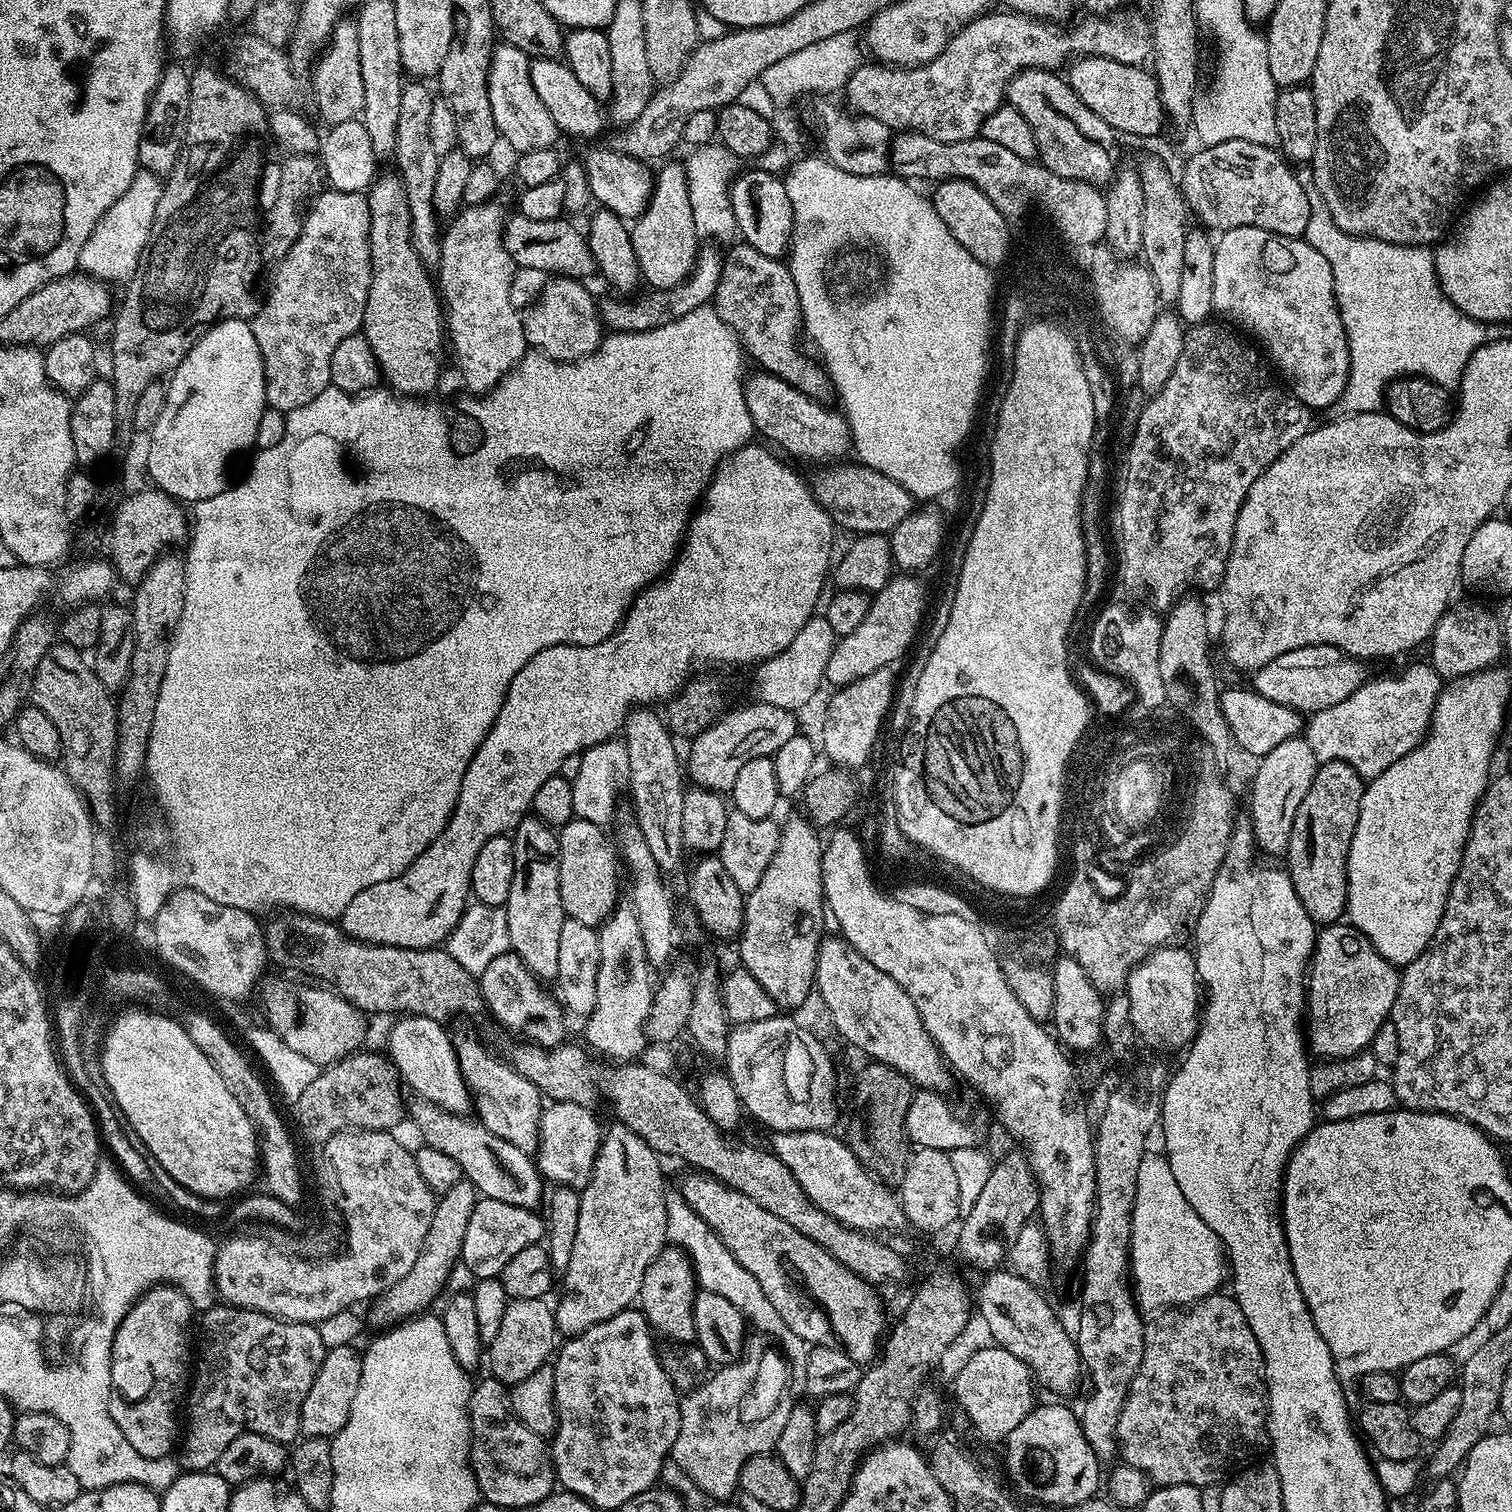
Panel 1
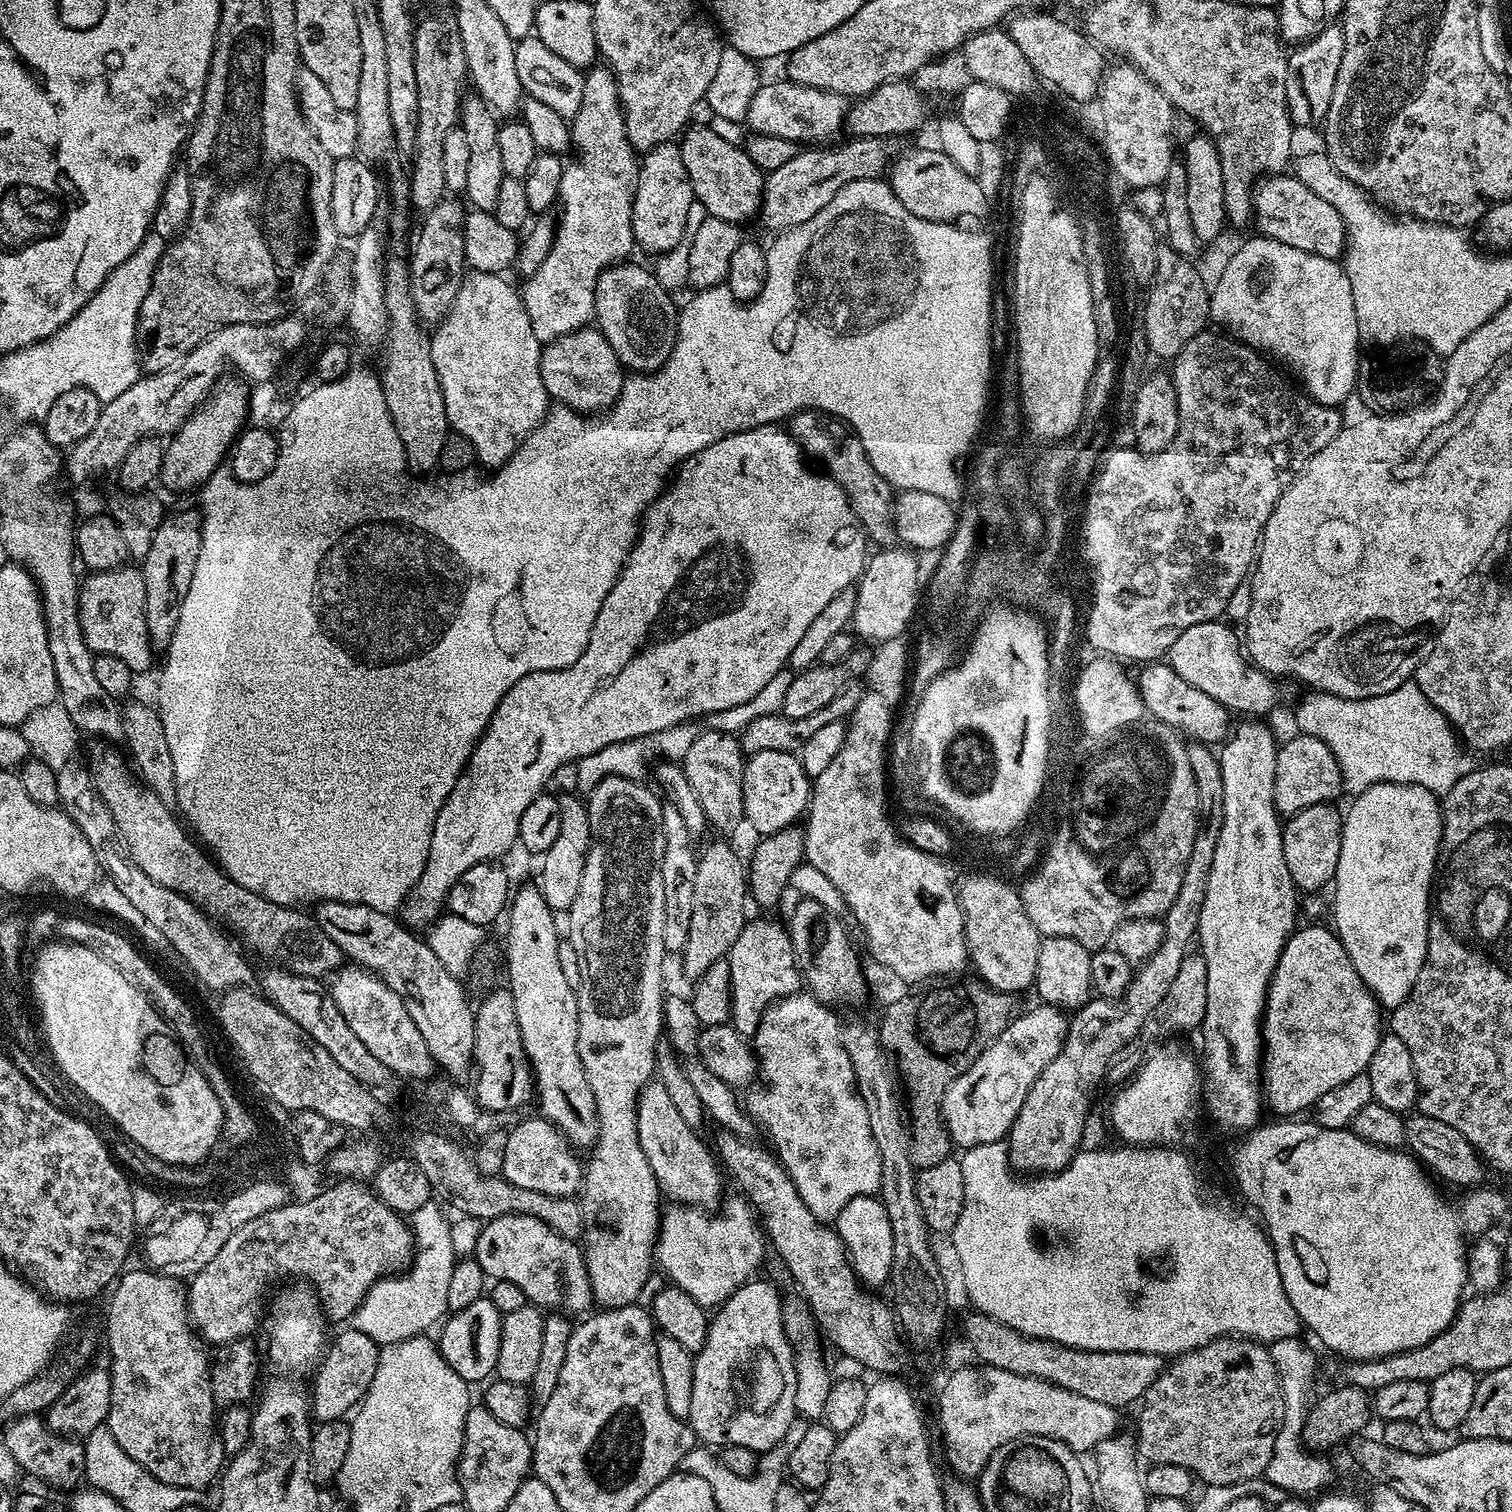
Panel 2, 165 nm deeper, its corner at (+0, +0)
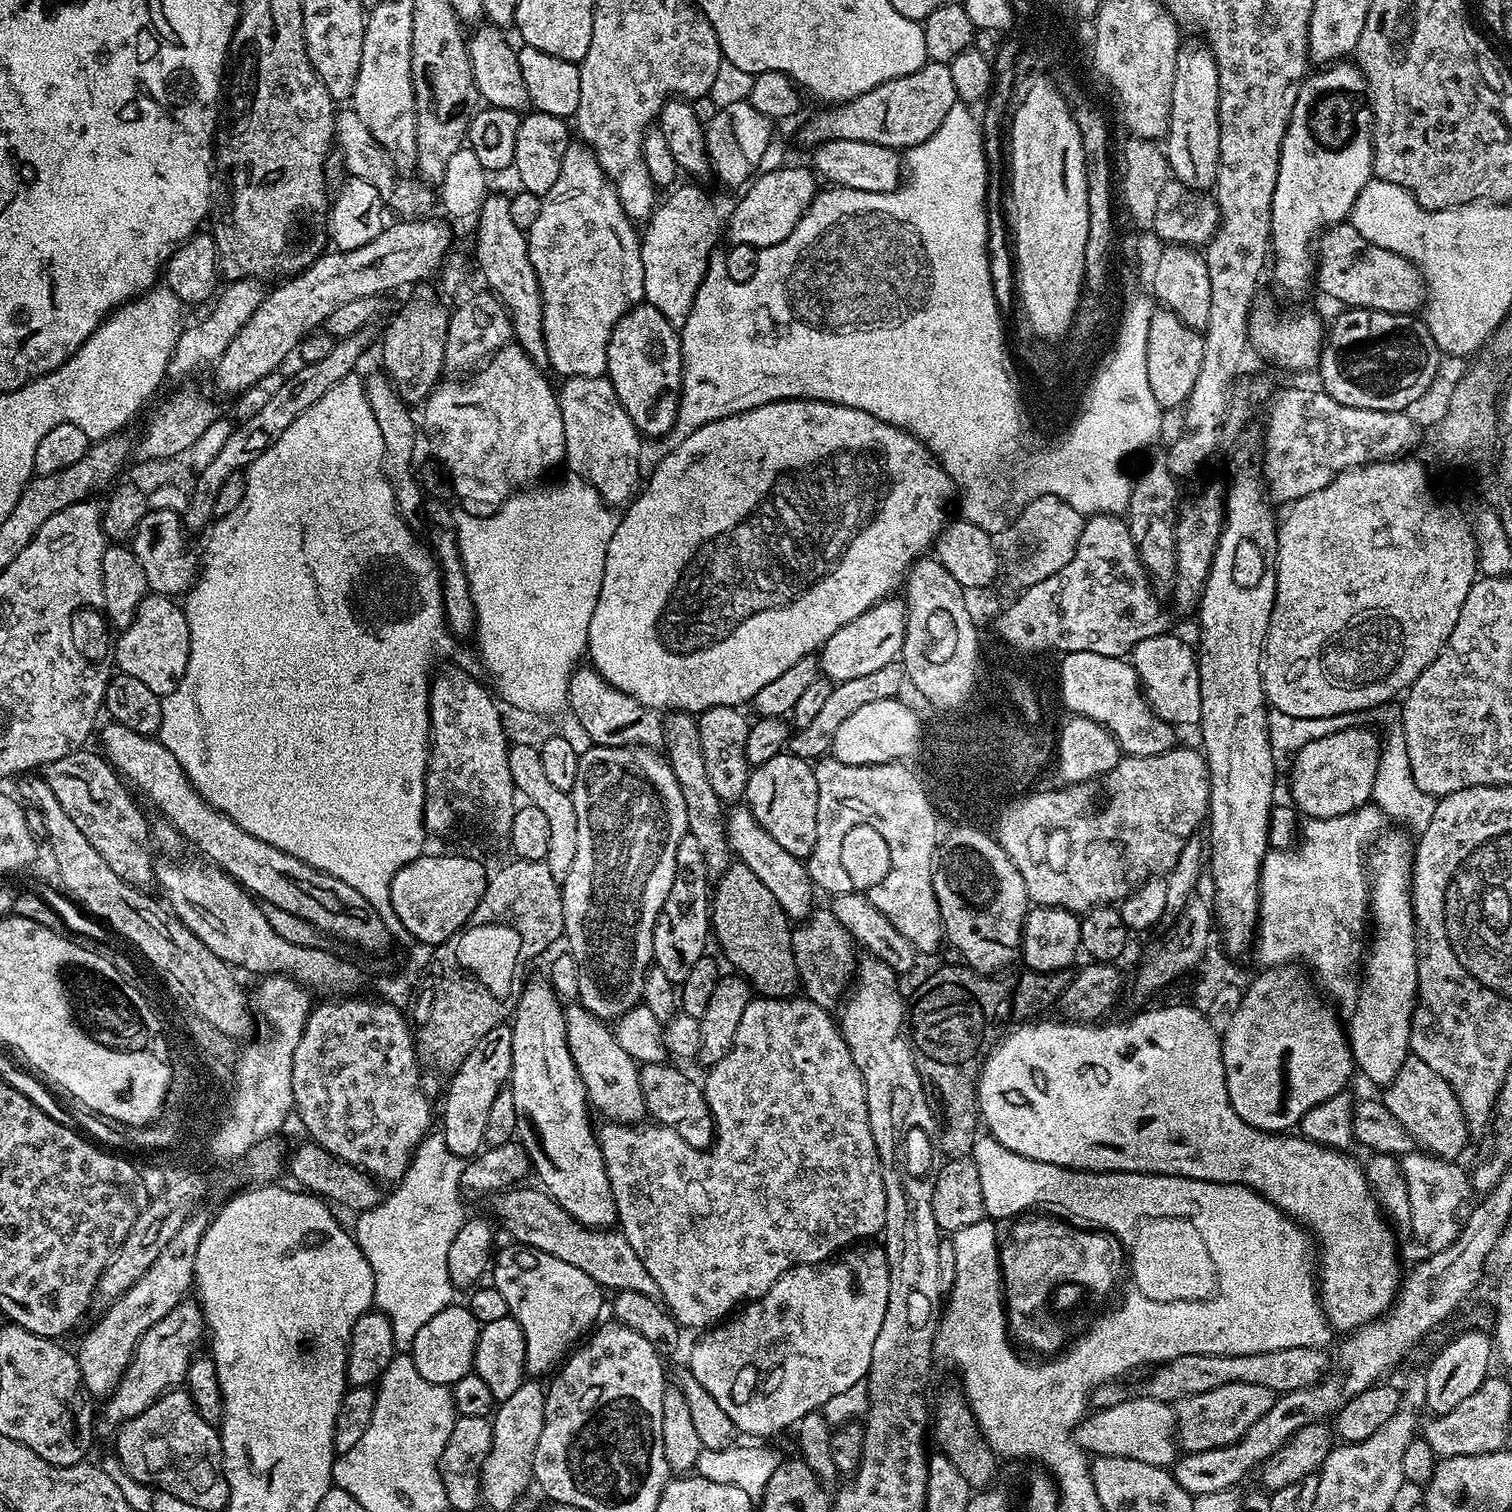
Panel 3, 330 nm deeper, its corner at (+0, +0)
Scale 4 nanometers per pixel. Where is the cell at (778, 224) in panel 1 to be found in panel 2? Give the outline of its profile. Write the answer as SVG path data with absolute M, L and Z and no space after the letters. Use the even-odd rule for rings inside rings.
M692 126L679 137L682 162L686 165L686 174L690 174L694 200L702 204L707 215L743 225L744 220L755 217L760 211L766 176L750 162L739 143L731 144L714 129L712 126Z

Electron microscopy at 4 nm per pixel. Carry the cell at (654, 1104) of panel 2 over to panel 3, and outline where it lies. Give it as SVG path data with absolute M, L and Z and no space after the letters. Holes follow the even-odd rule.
M572 1002L565 1007L566 1046L574 1066L588 1091L588 1103L602 1112L609 1121L618 1124L639 1124L645 1119L646 1109L640 1081L641 1065L622 1046L618 1046L615 1031L599 1016L586 1010L580 1003Z

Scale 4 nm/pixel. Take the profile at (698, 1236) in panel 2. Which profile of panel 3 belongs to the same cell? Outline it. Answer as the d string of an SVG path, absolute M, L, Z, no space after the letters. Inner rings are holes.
M800 994L791 998L753 998L742 1013L742 1022L738 1022L738 1030L726 1058L711 1065L707 1072L708 1077L702 1080L702 1087L712 1111L714 1125L714 1139L707 1150L690 1146L674 1129L655 1122L604 1122L598 1128L602 1158L606 1162L606 1174L610 1178L610 1190L614 1190L619 1231L624 1233L626 1242L634 1246L634 1254L642 1258L642 1266L650 1270L650 1278L658 1282L660 1300L672 1313L677 1324L685 1329L700 1328L699 1330L723 1321L745 1302L757 1300L762 1294L766 1294L766 1290L770 1290L770 1286L778 1282L778 1278L782 1278L786 1270L796 1268L799 1264L821 1263L857 1242L867 1241L864 1240L867 1236L879 1237L886 1222L886 1186L878 1150L874 1146L874 1134L870 1134L862 1074L858 1066L854 1066L854 1058L850 1058L850 1050L829 1009L818 1006Z

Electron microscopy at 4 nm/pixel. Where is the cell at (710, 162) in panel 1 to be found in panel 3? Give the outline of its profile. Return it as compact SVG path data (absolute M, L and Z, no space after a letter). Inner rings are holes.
M684 184L678 187L666 201L657 205L643 229L640 243L643 266L644 297L647 303L662 311L668 321L682 326L689 316L690 307L697 296L698 286L707 275L710 267L710 256L719 238L722 236L722 218L720 220L711 200L698 186Z

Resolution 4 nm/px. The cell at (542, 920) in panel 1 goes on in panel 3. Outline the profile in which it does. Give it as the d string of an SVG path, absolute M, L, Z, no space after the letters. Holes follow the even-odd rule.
M547 979L532 980L521 987L516 1001L516 1010L510 1020L512 1030L512 1074L510 1089L517 1110L519 1143L528 1152L528 1159L534 1169L534 1176L541 1180L543 1191L554 1197L570 1218L588 1228L608 1230L617 1223L614 1190L610 1190L610 1178L606 1174L606 1162L602 1158L597 1129L588 1121L590 1105L588 1091L570 1058L566 1046L565 1005Z

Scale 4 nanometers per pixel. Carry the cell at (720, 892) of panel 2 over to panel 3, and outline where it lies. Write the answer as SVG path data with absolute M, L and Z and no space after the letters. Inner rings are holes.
M674 710L665 715L664 754L685 799L689 835L697 839L708 872L719 876L729 867L734 856L728 840L727 813L724 802L714 793L714 786L707 777L699 721L691 713Z

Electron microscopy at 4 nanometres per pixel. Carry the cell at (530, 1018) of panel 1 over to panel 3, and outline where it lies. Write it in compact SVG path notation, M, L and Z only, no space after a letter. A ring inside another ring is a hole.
M507 1023L499 1024L483 1036L482 1042L466 1054L455 1072L451 1073L448 1093L444 1096L444 1127L449 1150L463 1158L472 1158L485 1147L486 1118L494 1098L506 1088L512 1074L512 1030Z

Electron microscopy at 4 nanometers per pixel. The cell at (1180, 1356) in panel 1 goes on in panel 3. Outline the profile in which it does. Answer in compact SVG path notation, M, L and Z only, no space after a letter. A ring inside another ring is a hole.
M1230 1382L1227 1388L1218 1390L1206 1390L1206 1394L1194 1394L1182 1401L1183 1407L1193 1408L1193 1412L1187 1416L1182 1410L1176 1412L1176 1438L1179 1447L1184 1452L1196 1452L1199 1448L1217 1448L1226 1446L1230 1441L1240 1440L1270 1410L1270 1406L1276 1401L1277 1393L1266 1390L1266 1386L1258 1386L1250 1382ZM1204 1404L1208 1408L1228 1408L1232 1411L1232 1429L1229 1430L1224 1425L1224 1420L1220 1416L1204 1417Z

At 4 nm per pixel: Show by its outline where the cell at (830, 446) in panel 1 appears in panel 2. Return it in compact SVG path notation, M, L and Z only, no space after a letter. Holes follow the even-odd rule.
M813 408L795 412L787 421L786 428L805 457L812 459L813 456L821 464L817 465L834 482L838 482L838 486L848 495L848 501L852 503L856 519L860 521L867 539L877 549L893 547L898 540L892 513L896 509L894 489L876 473L874 466L870 466L870 458L856 433L844 421L829 416L827 412L816 412Z

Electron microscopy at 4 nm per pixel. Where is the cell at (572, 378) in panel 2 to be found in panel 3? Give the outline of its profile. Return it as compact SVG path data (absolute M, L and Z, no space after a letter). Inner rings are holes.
M607 375L602 376L570 376L563 381L564 385L559 385L558 399L560 401L560 409L562 410L562 426L566 434L566 446L564 447L564 459L566 466L573 476L580 476L583 478L594 491L597 492L604 500L605 505L612 506L612 504L627 505L629 502L636 499L641 487L642 476L640 480L640 440L642 441L641 432L636 429L634 422L630 422L630 414L626 414L626 410L622 406L622 402L618 402L618 394L614 390L614 386L608 381Z

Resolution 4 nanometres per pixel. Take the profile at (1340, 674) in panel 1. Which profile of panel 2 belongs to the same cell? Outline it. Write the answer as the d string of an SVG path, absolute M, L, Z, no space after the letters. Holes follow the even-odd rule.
M1220 620L1198 622L1198 626L1190 626L1190 630L1185 630L1178 637L1178 642L1170 646L1166 662L1174 674L1182 678L1182 682L1202 690L1202 694L1210 694L1210 698L1233 713L1244 712L1240 714L1264 718L1276 704L1277 681L1249 661L1242 651L1237 633L1235 636Z

